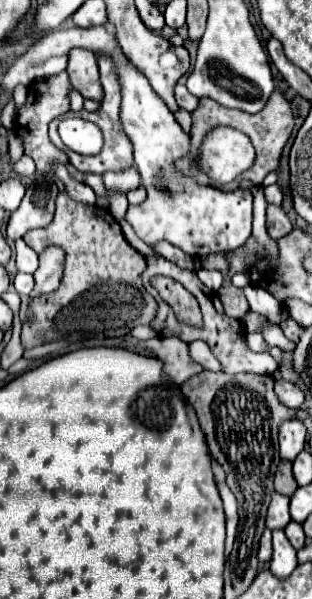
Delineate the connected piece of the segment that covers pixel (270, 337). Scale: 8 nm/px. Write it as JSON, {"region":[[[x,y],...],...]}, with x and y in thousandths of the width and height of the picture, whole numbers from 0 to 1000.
{"region":[[[885,541],[846,544],[846,548],[833,551],[833,558],[846,561],[846,571],[865,571],[865,578],[891,578],[891,581],[904,581],[910,588],[929,588],[929,584],[942,581],[942,574],[910,561],[904,548],[885,544]]]}

